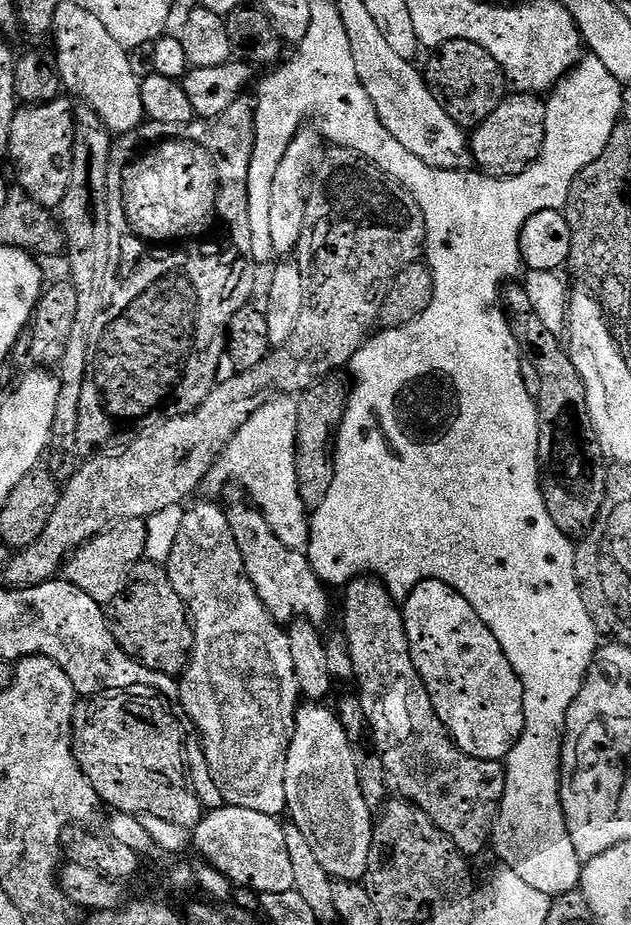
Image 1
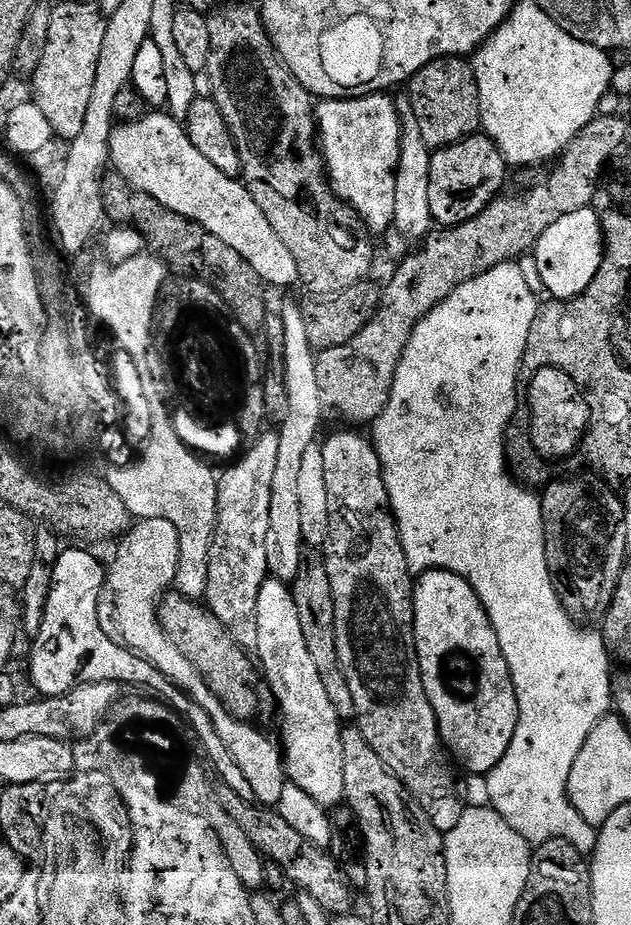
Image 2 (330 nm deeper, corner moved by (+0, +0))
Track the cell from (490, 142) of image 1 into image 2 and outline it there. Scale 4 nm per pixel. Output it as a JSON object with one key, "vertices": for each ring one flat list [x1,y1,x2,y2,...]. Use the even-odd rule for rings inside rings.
{"vertices":[[483,134,468,136,457,144,435,149,430,162,430,214,433,221,440,228,457,228,462,222,470,222,470,218,482,214,482,210,486,210,486,206,505,191,504,179,507,178,508,171,510,165,498,146]]}

